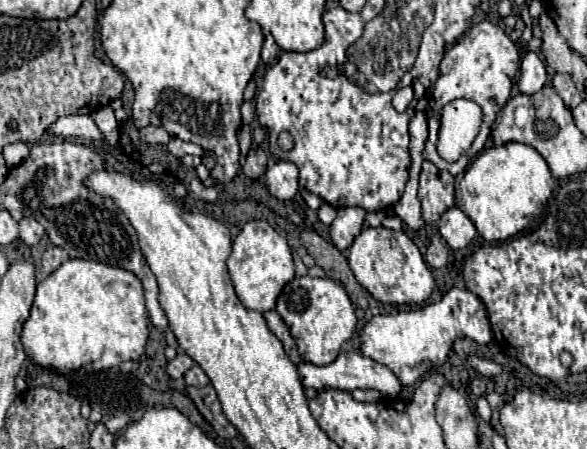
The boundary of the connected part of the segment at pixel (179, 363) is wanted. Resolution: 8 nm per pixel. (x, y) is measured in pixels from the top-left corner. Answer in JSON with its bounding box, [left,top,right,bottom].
[166,354,194,380]

